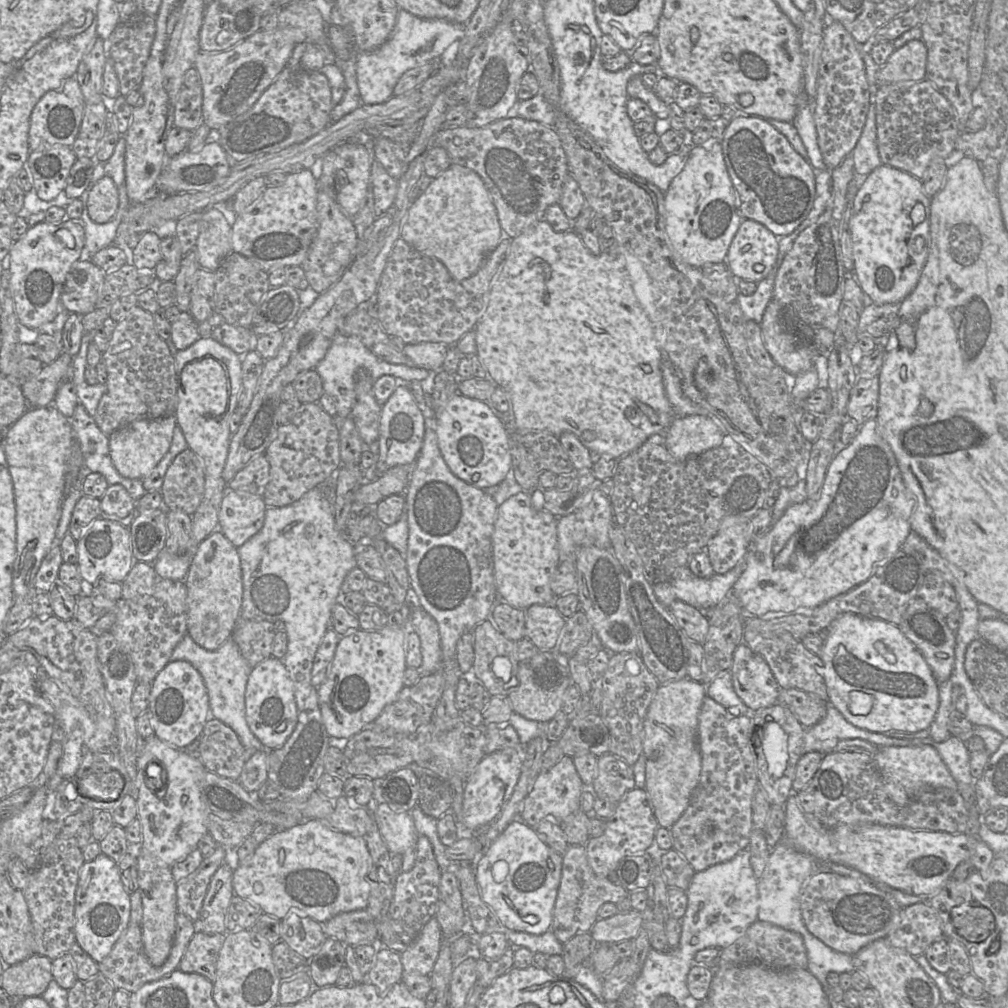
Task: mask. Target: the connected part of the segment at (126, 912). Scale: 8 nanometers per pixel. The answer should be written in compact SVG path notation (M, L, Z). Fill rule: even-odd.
M101 853L94 860L84 862L75 895L75 938L80 947L96 962L102 961L130 922L130 894L123 886L118 863Z

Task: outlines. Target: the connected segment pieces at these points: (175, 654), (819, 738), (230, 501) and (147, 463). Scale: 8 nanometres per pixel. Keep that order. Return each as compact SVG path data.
M187 633L174 648L170 659L187 661L201 674L208 693L211 717L219 719L232 728L246 749L265 749L251 732L246 721L245 690L252 667L241 655L232 638L218 649L209 651L198 645Z
M827 701L827 712L825 717L817 724L806 728L802 755L812 751L829 753L834 751L838 741L854 738L866 740L878 747L933 744L930 738L892 738L884 733L871 732L858 728L848 722L841 712Z
M227 490L221 502L218 529L235 547L241 547L263 527L266 509L262 496Z
M175 415L158 419L139 419L109 435L109 452L112 463L125 478L140 479L149 475L170 448L177 426Z

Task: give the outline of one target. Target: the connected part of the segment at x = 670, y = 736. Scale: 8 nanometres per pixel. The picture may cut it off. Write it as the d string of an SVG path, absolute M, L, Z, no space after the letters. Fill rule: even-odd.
M689 677L661 685L644 722L643 754L647 759L645 790L659 827L670 829L687 809L702 768L698 746L699 714L707 687Z

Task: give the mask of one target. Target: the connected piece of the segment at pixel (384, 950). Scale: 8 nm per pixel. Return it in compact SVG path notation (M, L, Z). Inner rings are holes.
M380 946L375 954L374 964L366 975L366 980L379 990L387 990L401 981L403 974L400 953L386 946Z

